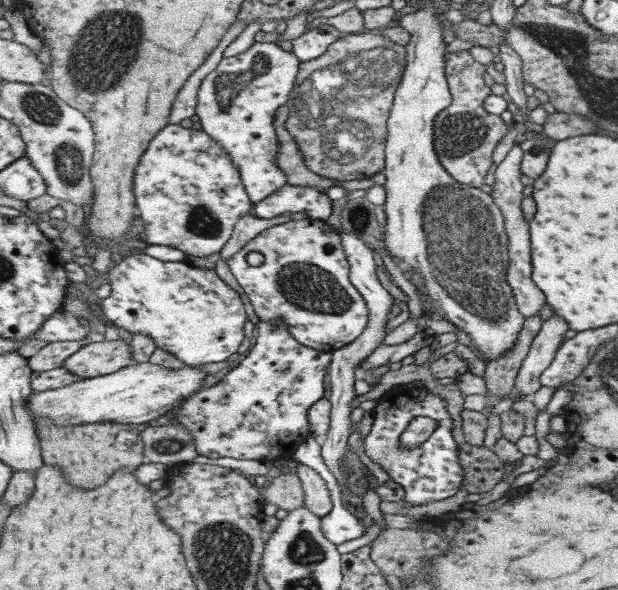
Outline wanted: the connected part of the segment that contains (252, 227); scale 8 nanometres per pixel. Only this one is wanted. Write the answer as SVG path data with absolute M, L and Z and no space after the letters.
M287 213L283 216L277 216L273 219L264 219L257 217L255 214L249 216L243 216L237 225L235 226L233 236L229 240L225 248L220 252L220 258L224 261L229 260L233 254L237 254L237 251L241 248L245 248L248 242L251 242L258 234L261 234L264 230L271 228L272 226L283 224L293 220L295 216L293 213Z

